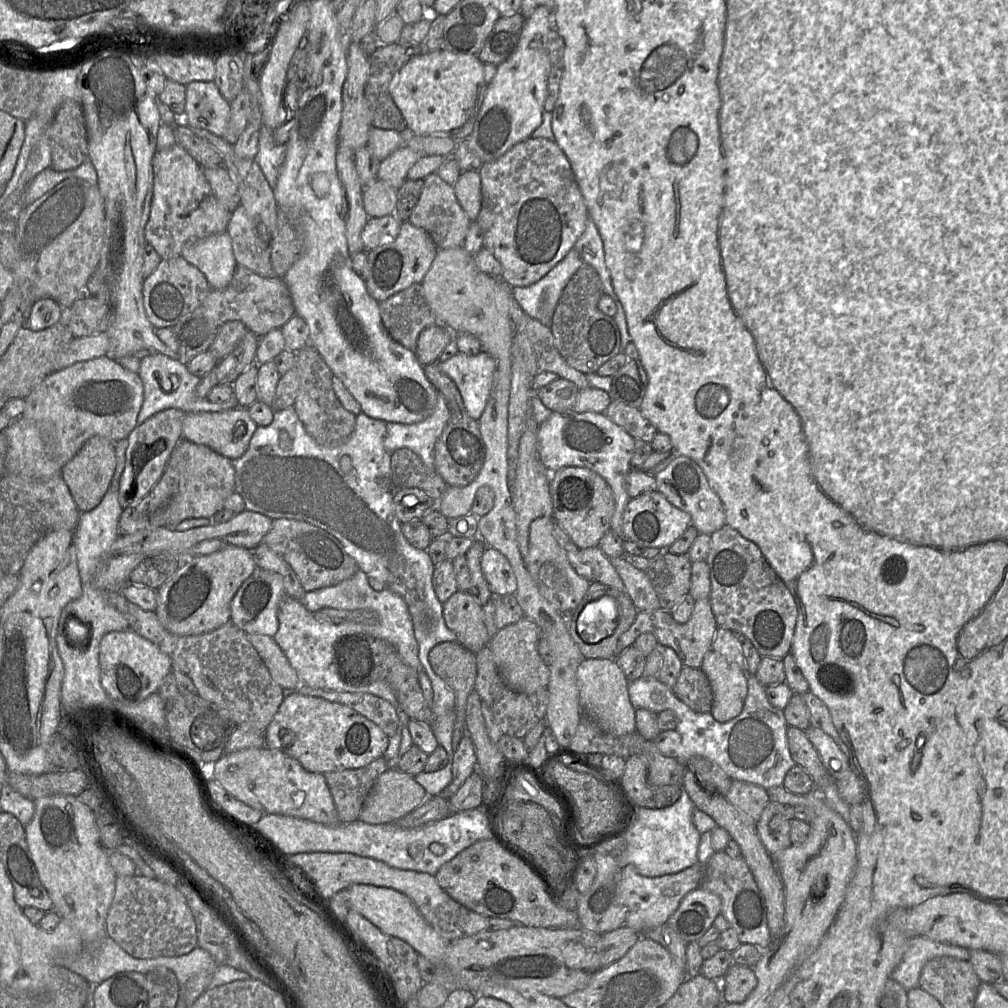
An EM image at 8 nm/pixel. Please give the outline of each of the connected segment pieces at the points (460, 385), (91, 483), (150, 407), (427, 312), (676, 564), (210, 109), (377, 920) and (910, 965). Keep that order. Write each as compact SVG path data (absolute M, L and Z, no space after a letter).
M485 351L473 356L459 352L437 365L456 384L468 415L478 421L490 397L496 370L493 357Z
M101 436L88 439L79 452L62 467L61 476L82 512L93 509L105 495L116 466L115 443Z
M161 353L144 356L140 359L138 374L143 383L144 395L137 416L137 424L143 423L154 414L169 408L177 408L189 413L199 412L200 406L204 404L213 404L206 397L200 398L197 395L196 388L201 378L191 374L186 367L186 363L179 359L173 359Z
M421 283L379 302L379 308L381 320L390 336L414 352L421 331L439 323L425 298Z
M668 551L650 560L645 572L657 594L660 609L671 612L689 593L691 564L687 554L678 555Z
M193 81L186 85L186 124L223 136L230 103L221 95L213 81Z
M352 884L348 887L350 908L356 910L383 933L399 938L432 963L441 963L450 940L440 935L403 893L388 887Z
M912 937L909 939L903 957L893 970L891 977L907 991L919 987L923 966L929 960L941 956L969 960L970 951L963 947L933 941L925 937Z

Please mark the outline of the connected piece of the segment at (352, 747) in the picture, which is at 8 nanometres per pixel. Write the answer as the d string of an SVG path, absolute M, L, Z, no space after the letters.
M293 692L284 697L264 732L264 744L296 759L315 773L361 768L383 757L389 737L353 709L319 697Z

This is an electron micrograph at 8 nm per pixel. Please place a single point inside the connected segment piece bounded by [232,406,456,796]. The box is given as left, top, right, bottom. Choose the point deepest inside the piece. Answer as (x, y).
(338, 489)

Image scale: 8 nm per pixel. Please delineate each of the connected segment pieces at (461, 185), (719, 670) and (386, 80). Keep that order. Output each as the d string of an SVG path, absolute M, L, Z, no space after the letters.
M479 170L463 171L454 184L458 202L471 221L476 221L481 210L482 192Z
M713 649L708 651L700 669L709 679L713 691L711 715L720 723L737 717L748 692L748 673L727 661Z
M396 42L388 45L381 44L369 55L370 73L365 87L365 97L371 111L373 127L397 132L406 131L406 121L390 95L389 85L402 66L424 51L423 44Z

